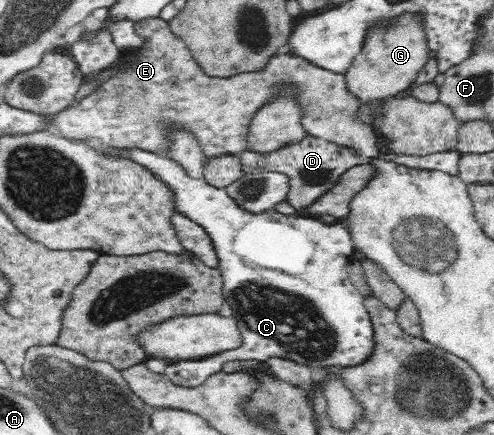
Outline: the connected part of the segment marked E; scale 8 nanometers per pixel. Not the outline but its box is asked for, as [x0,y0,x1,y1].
[42,16,375,159]

